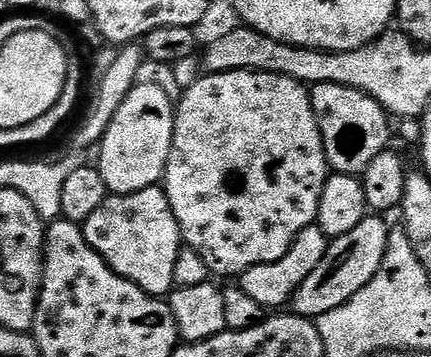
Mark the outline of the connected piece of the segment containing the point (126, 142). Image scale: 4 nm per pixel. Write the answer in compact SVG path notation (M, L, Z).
M138 82L131 93L127 93L127 101L119 105L119 113L115 113L96 152L95 166L103 173L103 181L110 193L139 193L148 187L158 186L164 180L173 140L174 114L174 99L167 97L157 83Z

